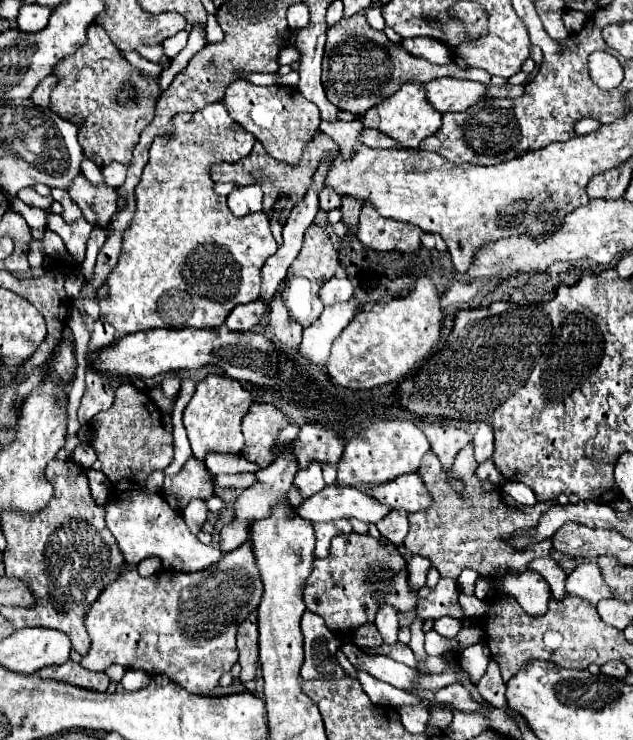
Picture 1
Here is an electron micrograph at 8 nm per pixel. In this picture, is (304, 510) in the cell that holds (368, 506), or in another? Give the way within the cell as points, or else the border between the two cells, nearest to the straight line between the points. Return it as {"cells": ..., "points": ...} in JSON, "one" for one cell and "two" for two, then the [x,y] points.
{"cells":"one","points":[[336,511]]}

